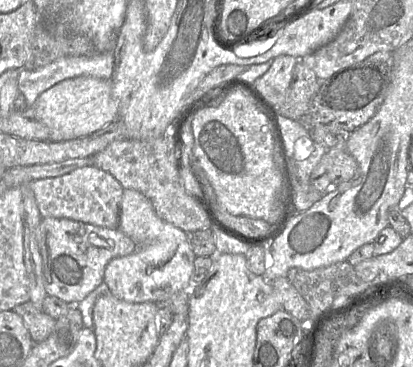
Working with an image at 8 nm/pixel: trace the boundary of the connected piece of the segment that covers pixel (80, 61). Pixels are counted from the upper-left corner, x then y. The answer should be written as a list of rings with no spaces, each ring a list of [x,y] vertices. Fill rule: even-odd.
[[[112,52],[63,56],[37,70],[26,68],[19,70],[18,90],[24,96],[29,108],[41,93],[64,80],[91,76],[110,81],[113,71]]]

